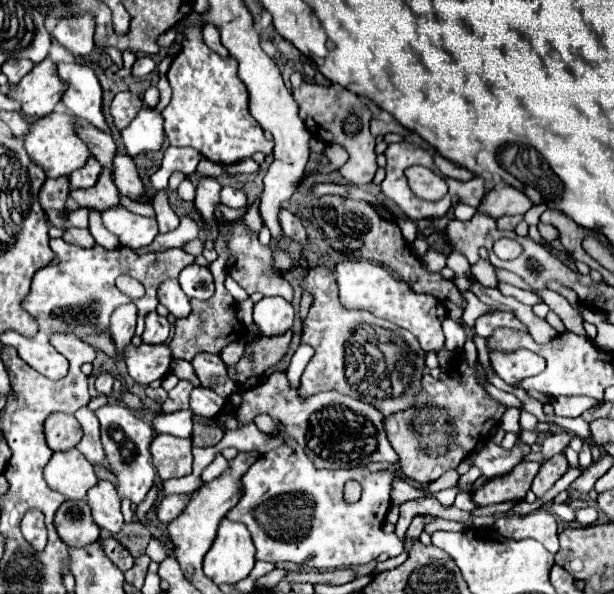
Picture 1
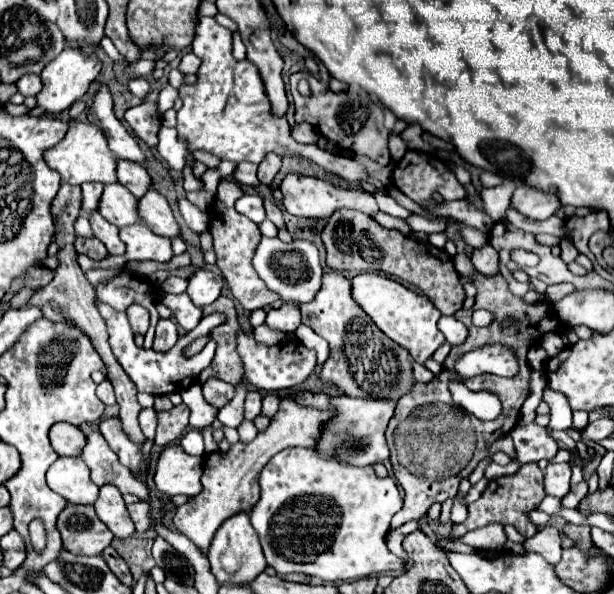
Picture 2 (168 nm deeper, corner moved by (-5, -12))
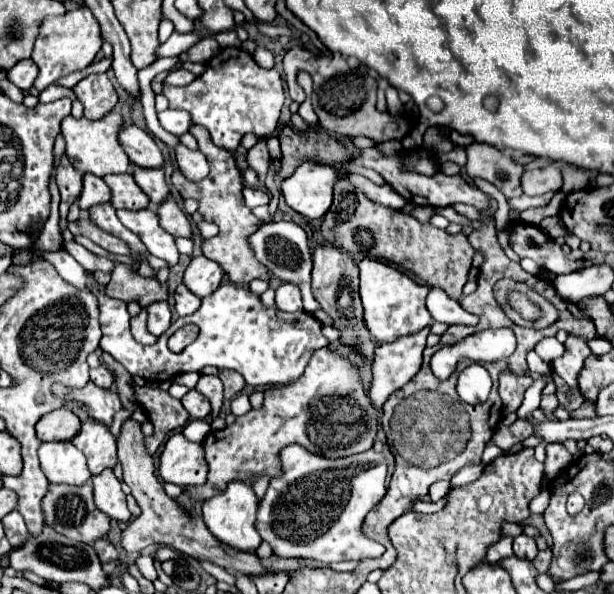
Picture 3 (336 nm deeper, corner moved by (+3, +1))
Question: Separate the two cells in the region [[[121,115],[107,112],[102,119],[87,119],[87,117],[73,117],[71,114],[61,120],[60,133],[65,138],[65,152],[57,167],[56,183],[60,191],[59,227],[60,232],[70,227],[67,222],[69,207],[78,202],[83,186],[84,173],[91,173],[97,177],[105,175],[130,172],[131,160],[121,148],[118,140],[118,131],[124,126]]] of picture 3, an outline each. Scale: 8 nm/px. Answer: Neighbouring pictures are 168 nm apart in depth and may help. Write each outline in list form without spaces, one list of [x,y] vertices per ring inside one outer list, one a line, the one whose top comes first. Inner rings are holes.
[[[107,112],[102,119],[87,119],[87,117],[73,117],[71,114],[61,120],[60,133],[65,138],[64,154],[72,167],[82,173],[91,173],[97,177],[130,172],[131,160],[121,148],[118,140],[118,131],[124,126],[121,115]]]
[[[64,155],[60,161],[56,171],[56,183],[61,193],[58,220],[61,232],[65,231],[65,228],[70,227],[70,224],[67,222],[67,214],[72,203],[78,202],[83,186],[82,179],[84,173],[75,170],[66,155]]]

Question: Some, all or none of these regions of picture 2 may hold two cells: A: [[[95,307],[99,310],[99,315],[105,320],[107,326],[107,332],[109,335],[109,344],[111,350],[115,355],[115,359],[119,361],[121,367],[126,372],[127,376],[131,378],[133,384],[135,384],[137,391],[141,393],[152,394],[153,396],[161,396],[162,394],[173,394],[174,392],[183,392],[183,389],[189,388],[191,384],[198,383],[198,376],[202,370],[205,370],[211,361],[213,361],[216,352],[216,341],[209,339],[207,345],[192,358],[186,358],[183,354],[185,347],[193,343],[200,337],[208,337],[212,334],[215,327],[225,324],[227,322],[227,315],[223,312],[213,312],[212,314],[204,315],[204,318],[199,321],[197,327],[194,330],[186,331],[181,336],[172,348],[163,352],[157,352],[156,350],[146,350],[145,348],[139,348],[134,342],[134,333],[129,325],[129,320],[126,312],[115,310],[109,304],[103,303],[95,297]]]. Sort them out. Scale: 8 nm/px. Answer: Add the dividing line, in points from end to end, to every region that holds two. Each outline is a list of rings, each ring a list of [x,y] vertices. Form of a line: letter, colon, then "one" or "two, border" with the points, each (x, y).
A: one

